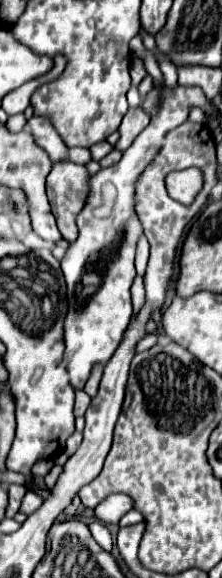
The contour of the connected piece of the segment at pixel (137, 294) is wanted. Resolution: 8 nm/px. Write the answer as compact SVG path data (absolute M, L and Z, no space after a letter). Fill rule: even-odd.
M135 281L135 283L131 285L131 299L133 299L133 313L137 313L137 311L141 309L141 305L143 305L143 299L145 299L141 281Z

